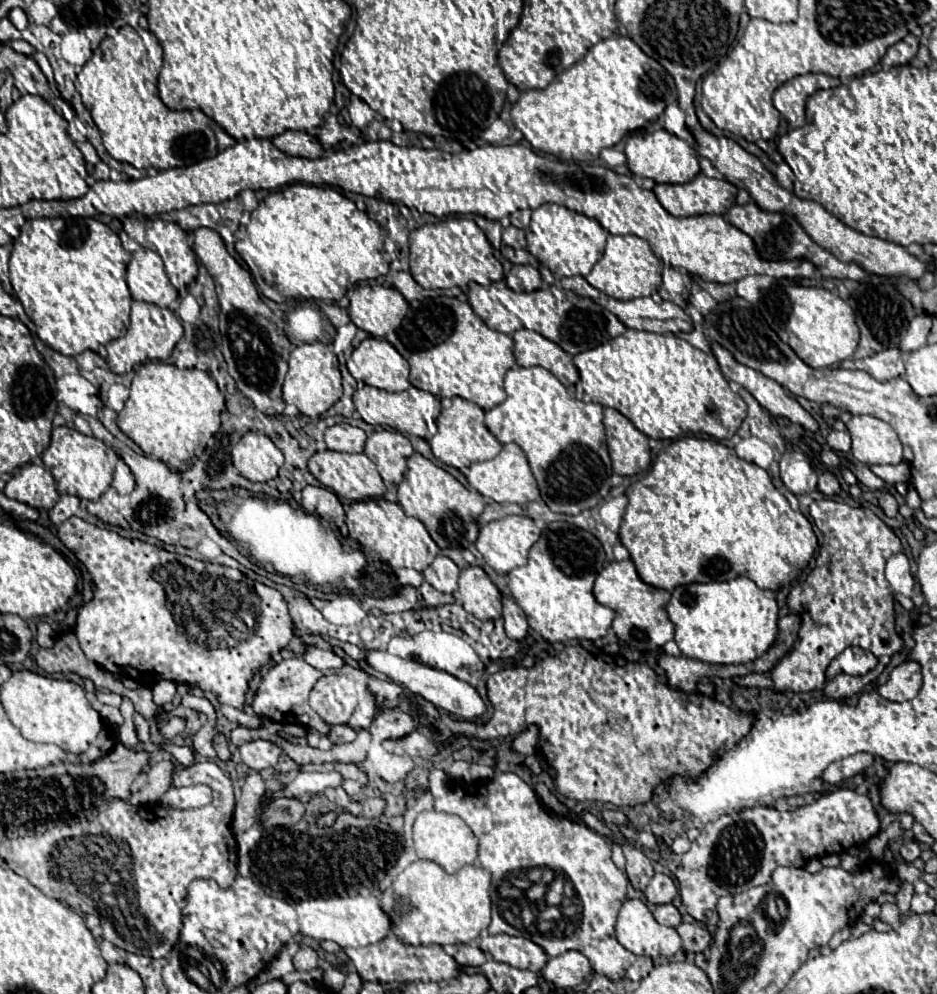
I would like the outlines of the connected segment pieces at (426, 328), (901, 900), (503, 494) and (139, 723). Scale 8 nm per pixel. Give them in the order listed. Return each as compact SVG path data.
M436 291L436 297L424 297L424 301L420 301L420 305L410 305L410 311L408 311L408 317L404 319L402 327L398 331L394 331L394 335L390 335L390 343L396 347L396 351L410 363L410 383L418 389L424 389L436 397L462 397L462 399L468 399L476 405L480 405L484 411L496 407L498 403L502 403L506 399L506 391L504 391L504 373L514 365L514 355L512 355L512 347L514 347L514 341L510 335L506 333L500 333L500 331L494 331L494 329L488 329L486 323L472 311L472 307L464 301L458 301L456 297L446 297L442 291Z
M902 882L899 891L895 894L897 905L902 914L910 911L910 903L914 893L914 887L908 882Z
M508 443L502 447L502 451L490 459L490 461L482 461L482 463L472 463L466 475L468 483L484 497L494 499L496 503L530 503L540 499L540 491L536 485L536 479L530 471L530 465L526 461L524 451L516 445L516 443Z
M134 713L134 725L136 725L136 733L138 733L138 739L140 741L148 741L150 737L150 727L148 727L148 721L140 715L140 713Z

